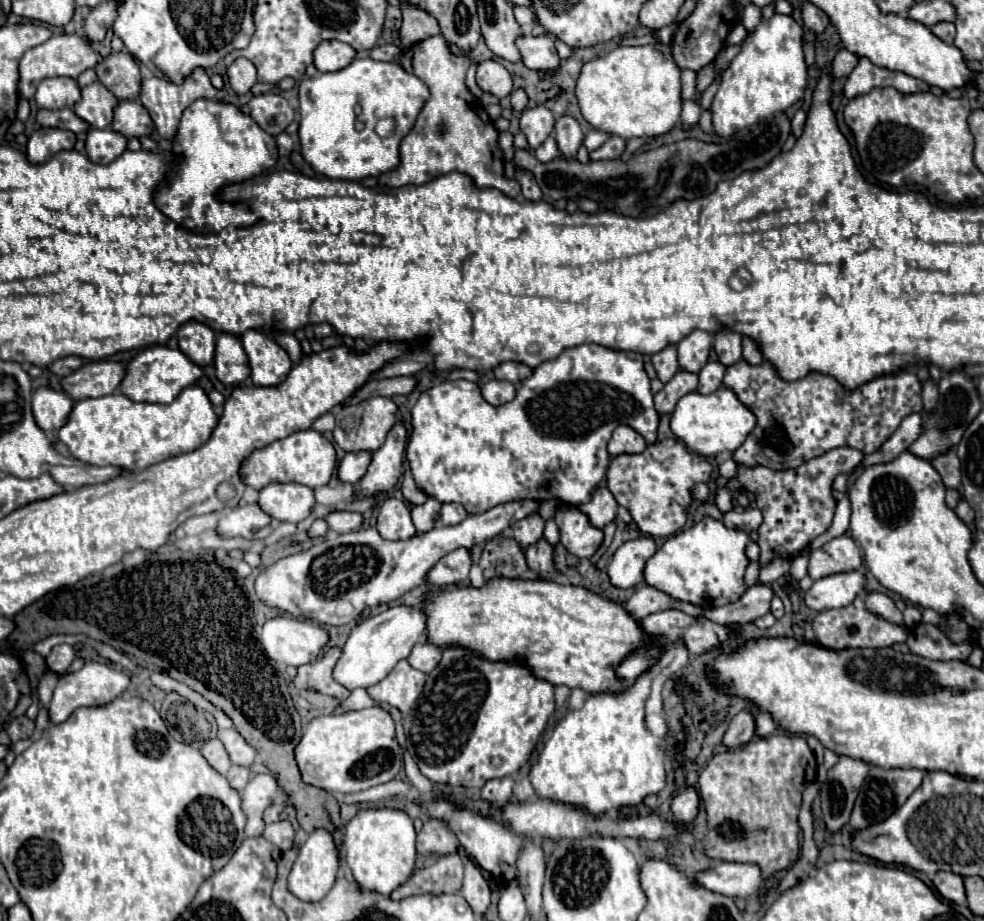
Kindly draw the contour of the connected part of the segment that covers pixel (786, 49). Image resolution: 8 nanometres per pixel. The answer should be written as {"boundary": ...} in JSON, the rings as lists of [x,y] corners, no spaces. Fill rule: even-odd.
{"boundary":[[[748,4],[742,14],[742,24],[748,28],[748,36],[740,54],[724,70],[720,88],[712,100],[712,126],[722,138],[756,124],[766,114],[784,112],[804,96],[808,84],[802,54],[802,26],[794,18],[774,14],[770,20],[764,20],[760,8]]]}

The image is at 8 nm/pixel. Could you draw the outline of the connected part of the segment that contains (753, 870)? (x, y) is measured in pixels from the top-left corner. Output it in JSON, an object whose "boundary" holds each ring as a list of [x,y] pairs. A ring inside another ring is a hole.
{"boundary":[[[716,862],[712,868],[694,874],[694,882],[730,898],[750,898],[760,890],[762,878],[756,864]]]}

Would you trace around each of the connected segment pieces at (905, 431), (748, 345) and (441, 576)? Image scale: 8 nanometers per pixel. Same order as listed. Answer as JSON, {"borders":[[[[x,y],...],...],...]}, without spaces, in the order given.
{"borders":[[[[910,414],[910,416],[906,416],[902,420],[902,424],[890,436],[890,440],[884,442],[884,446],[880,448],[880,452],[864,456],[862,464],[864,466],[872,466],[872,464],[894,460],[898,454],[902,454],[918,438],[918,434],[922,434],[922,414]]],[[[742,338],[742,348],[744,348],[744,354],[742,354],[742,358],[746,360],[746,362],[750,362],[752,366],[756,366],[756,364],[762,364],[762,354],[760,354],[760,350],[758,350],[758,346],[750,340],[750,338]]],[[[458,548],[440,558],[440,562],[428,572],[428,582],[436,586],[460,584],[462,580],[468,578],[470,566],[472,566],[470,552],[466,548]]]]}

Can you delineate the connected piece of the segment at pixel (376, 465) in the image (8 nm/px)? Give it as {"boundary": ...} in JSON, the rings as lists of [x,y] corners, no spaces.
{"boundary":[[[398,422],[390,432],[380,450],[372,454],[368,472],[358,480],[354,488],[356,498],[390,492],[402,476],[402,458],[406,450],[406,428]]]}

